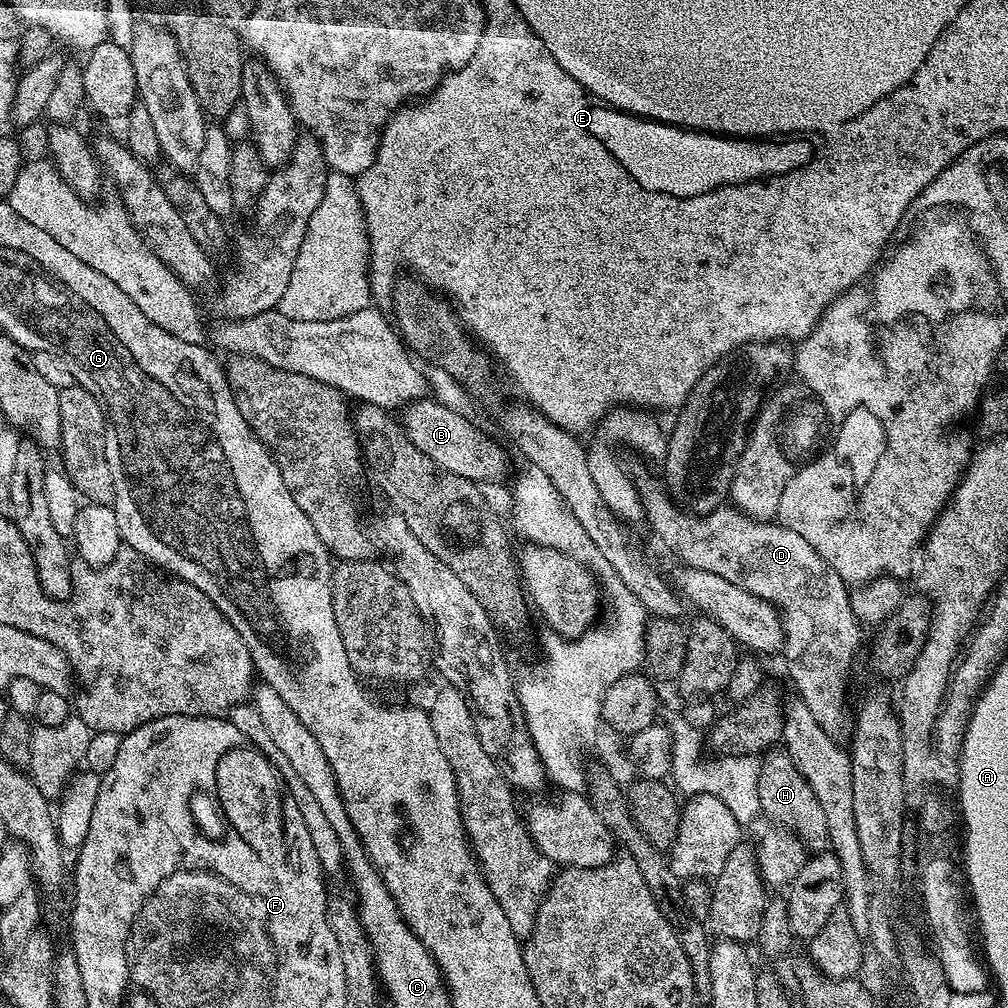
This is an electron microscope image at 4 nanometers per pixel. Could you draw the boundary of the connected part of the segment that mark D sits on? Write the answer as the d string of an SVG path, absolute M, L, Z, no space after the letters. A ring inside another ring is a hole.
M656 476L639 477L638 480L640 500L644 504L644 520L652 527L653 534L674 555L680 556L681 565L710 570L710 574L718 574L718 578L726 578L734 582L734 586L742 586L742 590L769 600L780 609L784 621L782 657L788 663L788 676L796 687L795 695L810 708L826 734L835 738L847 737L853 727L854 716L851 711L848 713L848 708L844 705L844 679L847 678L848 671L852 668L852 659L860 648L862 631L862 625L852 609L849 585L816 553L814 546L810 546L810 542L802 538L802 534L794 534L794 530L790 530L785 524L754 520L735 506L721 506L713 512L693 514L672 499L661 477Z

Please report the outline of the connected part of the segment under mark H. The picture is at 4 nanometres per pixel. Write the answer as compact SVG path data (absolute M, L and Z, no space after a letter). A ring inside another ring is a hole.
M784 750L776 751L769 751L760 765L758 796L763 815L781 827L792 829L806 844L825 843L828 837L825 808L788 753Z

